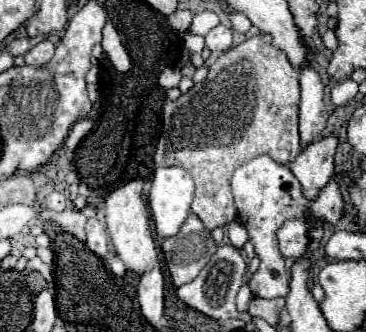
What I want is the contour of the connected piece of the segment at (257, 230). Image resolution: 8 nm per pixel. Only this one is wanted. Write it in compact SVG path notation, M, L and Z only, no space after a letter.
M258 156L234 172L232 194L238 208L238 222L248 230L248 236L254 242L256 254L260 256L260 268L252 274L248 282L252 296L270 298L270 300L284 298L288 294L288 270L286 270L284 258L280 256L280 250L276 248L276 228L280 228L280 224L284 224L284 220L290 220L290 218L304 220L306 210L316 212L316 216L320 216L320 220L324 222L336 222L344 210L338 182L332 178L328 182L328 188L320 192L316 204L308 204L308 200L304 200L300 182L296 180L296 176L292 176L288 166L274 162L270 156Z

